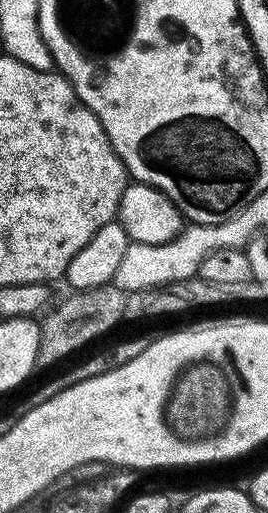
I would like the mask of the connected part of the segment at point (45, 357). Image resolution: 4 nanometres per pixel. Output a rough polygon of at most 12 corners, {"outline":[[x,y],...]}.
{"outline":[[114,283],[70,293],[40,323],[38,367],[51,366],[125,318]]}

